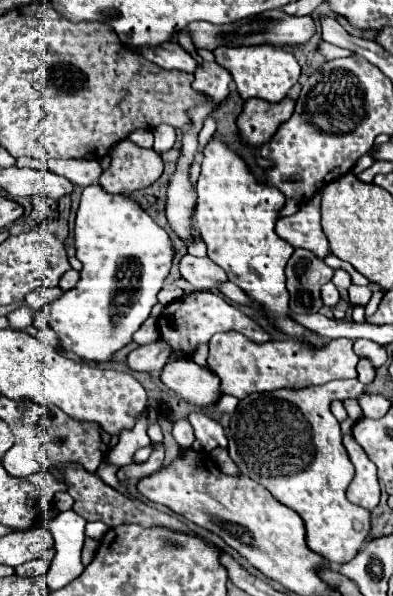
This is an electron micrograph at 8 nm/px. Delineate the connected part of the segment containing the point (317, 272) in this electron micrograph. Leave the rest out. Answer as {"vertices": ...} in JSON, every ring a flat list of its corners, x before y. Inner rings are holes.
{"vertices":[[295,249,285,269,289,309,293,313,315,313,323,307,319,289,331,281,333,269,323,261,313,259,307,249]]}

